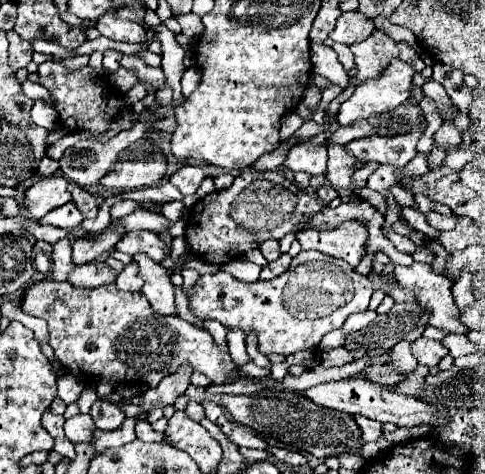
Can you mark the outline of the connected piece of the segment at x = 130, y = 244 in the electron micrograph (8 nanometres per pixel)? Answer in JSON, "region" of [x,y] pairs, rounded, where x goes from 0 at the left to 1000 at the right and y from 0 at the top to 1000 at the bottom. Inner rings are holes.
{"region":[[[270,487],[266,496],[258,496],[258,504],[249,504],[237,517],[241,530],[254,530],[262,538],[282,538],[282,534],[303,534],[315,551],[332,555],[344,538],[348,538],[348,521],[340,517],[340,508],[311,487]]]}

